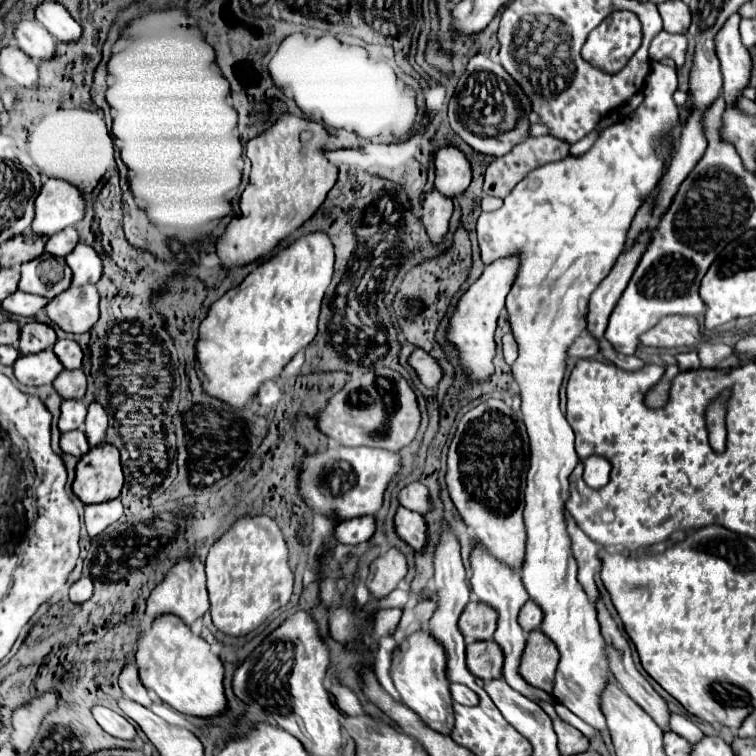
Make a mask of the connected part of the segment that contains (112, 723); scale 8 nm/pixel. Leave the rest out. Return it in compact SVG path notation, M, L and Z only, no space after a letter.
M93 706L93 716L97 720L97 724L111 736L115 738L121 738L121 740L133 740L135 738L135 726L123 718L121 714L105 708L105 706Z

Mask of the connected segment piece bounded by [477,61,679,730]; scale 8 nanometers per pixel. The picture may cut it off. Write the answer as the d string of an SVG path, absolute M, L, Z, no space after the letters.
M659 61L653 62L651 66L651 74L647 76L647 82L645 82L645 100L639 104L637 110L633 110L627 118L615 122L613 126L605 128L601 132L601 136L597 138L597 142L593 144L593 148L589 148L583 156L567 156L559 162L551 162L551 164L545 164L533 172L529 172L517 186L515 190L505 198L505 204L495 210L495 212L489 212L489 214L481 214L479 220L477 220L477 236L479 236L479 246L481 246L481 258L483 258L483 264L491 264L495 260L505 257L519 254L523 260L521 260L521 270L519 270L519 276L511 288L511 292L507 294L507 310L509 310L509 324L513 328L513 336L519 344L519 358L515 360L515 364L511 366L511 372L513 372L513 378L515 382L519 384L519 396L521 396L521 414L523 414L523 422L527 426L527 434L529 434L529 444L531 444L531 468L527 472L527 488L525 488L525 524L527 524L527 554L525 554L525 562L523 562L523 568L521 568L521 580L531 596L531 600L535 604L539 604L539 608L543 610L543 624L541 624L541 632L547 634L555 646L559 646L559 654L561 654L561 660L559 660L559 666L557 666L557 676L555 676L555 688L553 688L553 698L555 702L567 706L573 714L577 714L581 720L585 720L589 726L593 726L595 730L605 730L607 724L605 724L605 716L603 716L603 710L601 710L601 692L607 688L609 682L615 682L615 676L609 668L609 656L607 656L607 642L603 640L603 634L601 634L601 628L599 628L599 622L597 622L597 616L595 616L595 608L589 604L587 600L587 594L585 590L581 588L581 584L577 582L577 564L575 564L575 558L573 558L573 552L571 552L571 540L569 540L569 534L567 534L567 528L565 528L565 520L563 520L563 508L565 508L565 500L569 496L569 474L573 472L573 468L577 466L579 458L575 454L575 448L573 448L573 428L569 426L569 422L565 420L561 408L559 408L559 390L561 390L561 384L563 384L563 376L565 376L565 368L567 368L567 350L571 346L571 342L581 334L585 332L587 328L587 304L589 304L589 296L593 294L593 290L601 284L601 280L609 274L609 270L613 268L617 256L621 254L621 250L625 248L625 242L627 242L627 232L631 228L631 220L635 218L637 210L647 202L647 198L653 194L657 182L661 180L663 172L665 172L665 164L667 160L671 158L673 150L675 150L675 140L677 140L677 128L679 128L679 106L675 104L673 100L673 92L677 90L677 72L675 68L671 66L665 66Z

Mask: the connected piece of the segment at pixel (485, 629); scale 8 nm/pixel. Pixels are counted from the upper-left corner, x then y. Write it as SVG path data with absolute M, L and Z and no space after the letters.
M469 602L459 618L459 630L469 640L491 640L497 628L497 612L481 602Z

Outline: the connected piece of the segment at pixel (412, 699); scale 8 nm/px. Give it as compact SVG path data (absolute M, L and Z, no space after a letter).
M419 630L411 634L409 638L409 648L395 650L393 656L399 656L401 662L391 662L391 678L395 688L399 690L403 702L427 724L431 730L441 732L441 734L451 734L453 732L453 700L449 694L449 682L445 678L445 650L433 640L425 630Z

